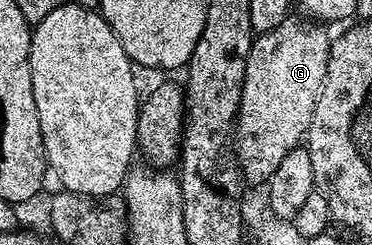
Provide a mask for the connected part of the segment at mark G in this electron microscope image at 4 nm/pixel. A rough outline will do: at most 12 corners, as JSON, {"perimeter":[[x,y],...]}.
{"perimeter":[[290,17],[254,38],[235,127],[248,182],[308,136],[331,35]]}

